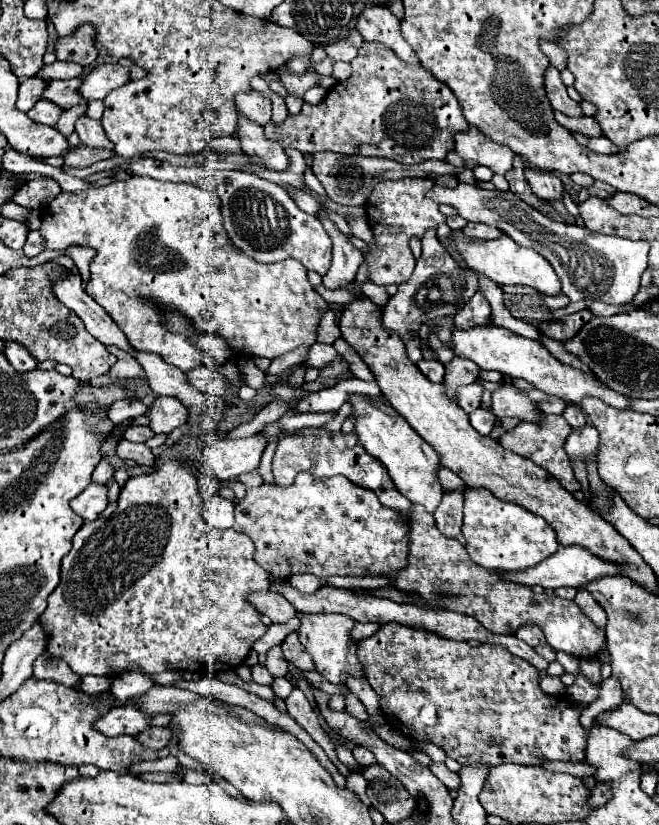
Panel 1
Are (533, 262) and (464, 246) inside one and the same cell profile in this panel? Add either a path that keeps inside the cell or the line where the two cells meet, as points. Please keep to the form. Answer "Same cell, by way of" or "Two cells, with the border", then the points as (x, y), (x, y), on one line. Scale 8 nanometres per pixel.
Same cell, by way of (499, 258)

